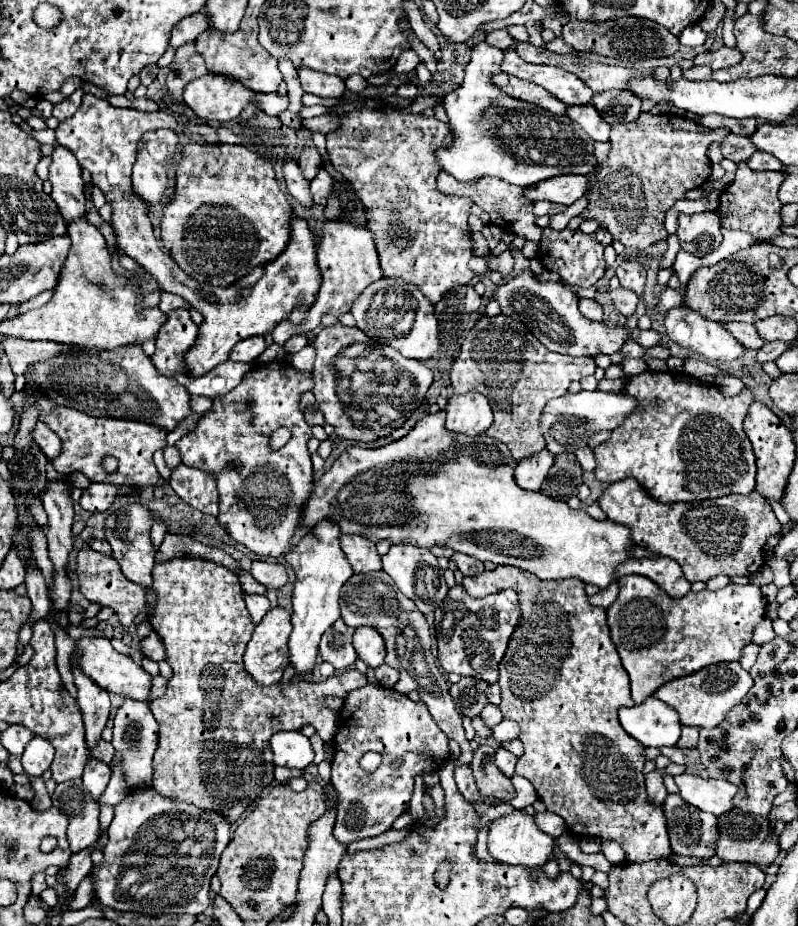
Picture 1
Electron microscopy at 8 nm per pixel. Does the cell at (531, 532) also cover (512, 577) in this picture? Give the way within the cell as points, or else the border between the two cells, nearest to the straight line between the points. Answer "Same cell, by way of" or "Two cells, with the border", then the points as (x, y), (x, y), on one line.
Two cells, with the border (497, 565), (516, 566), (521, 570), (532, 572), (541, 580), (560, 581), (562, 579), (578, 578), (586, 583)

